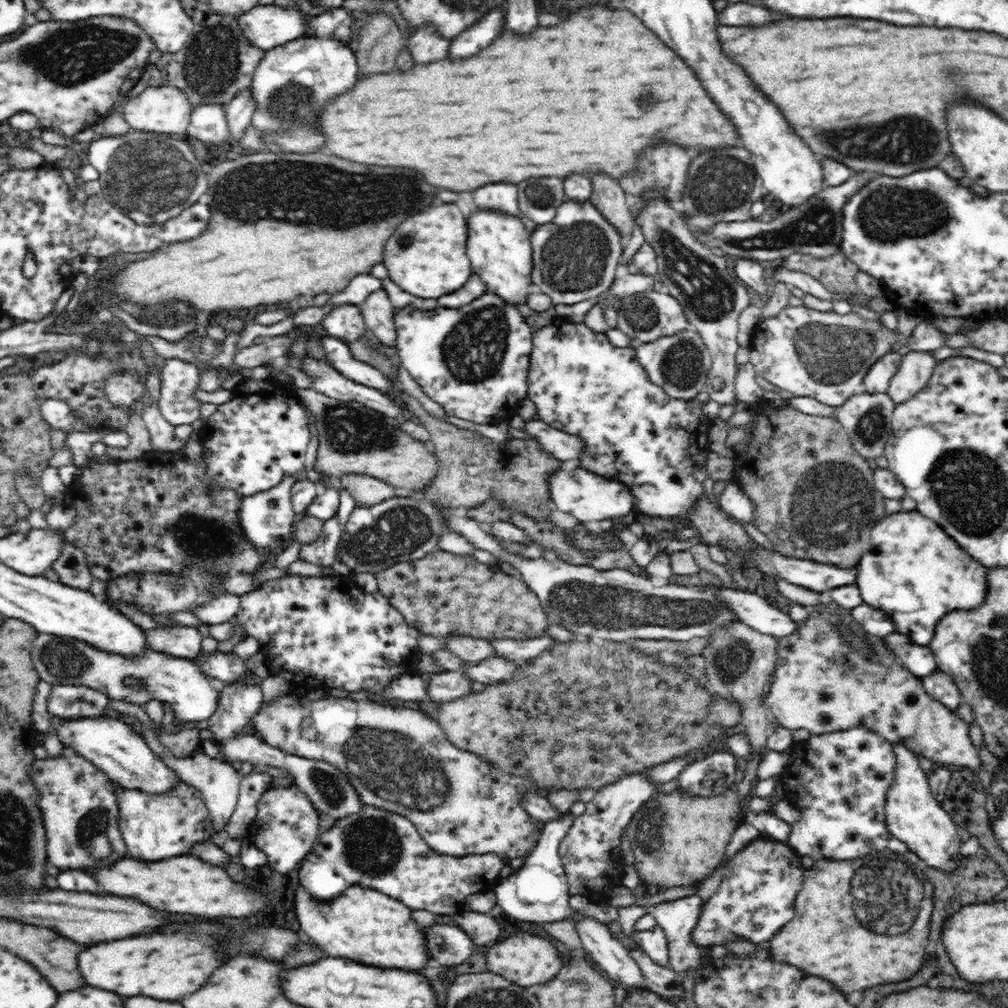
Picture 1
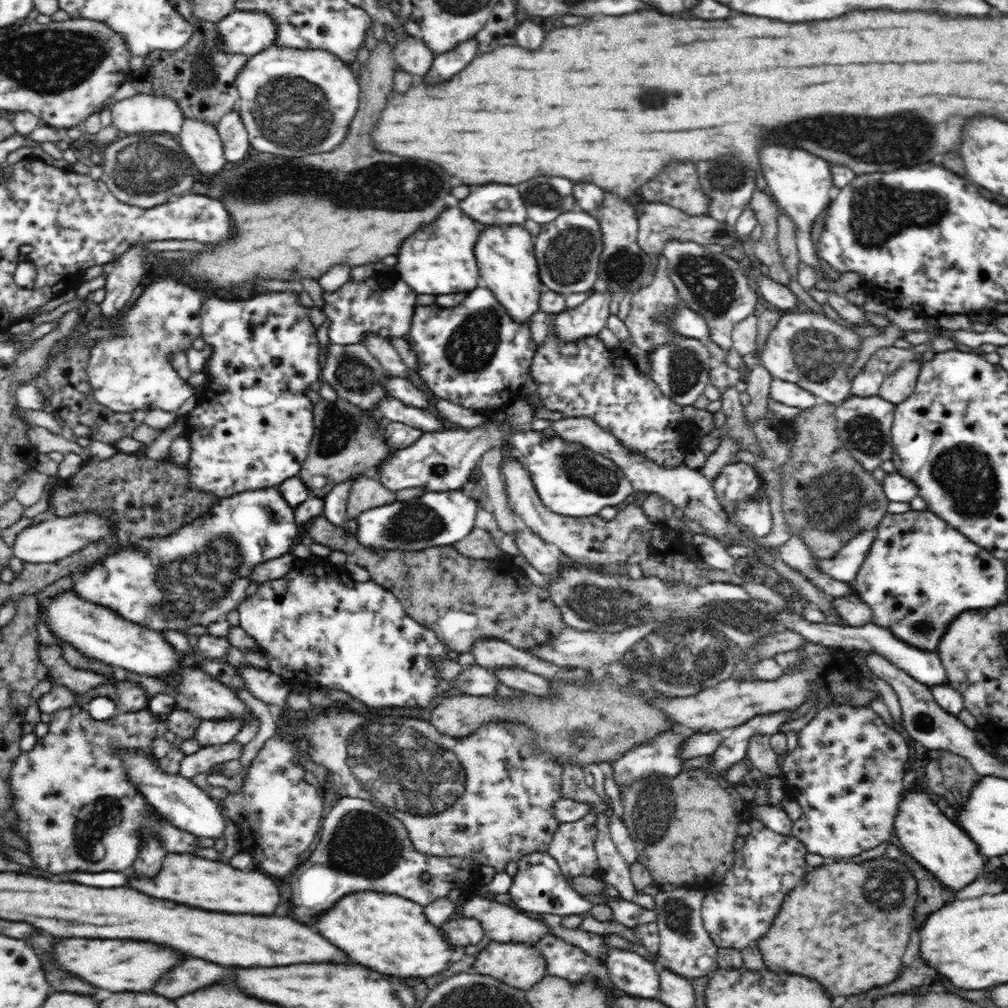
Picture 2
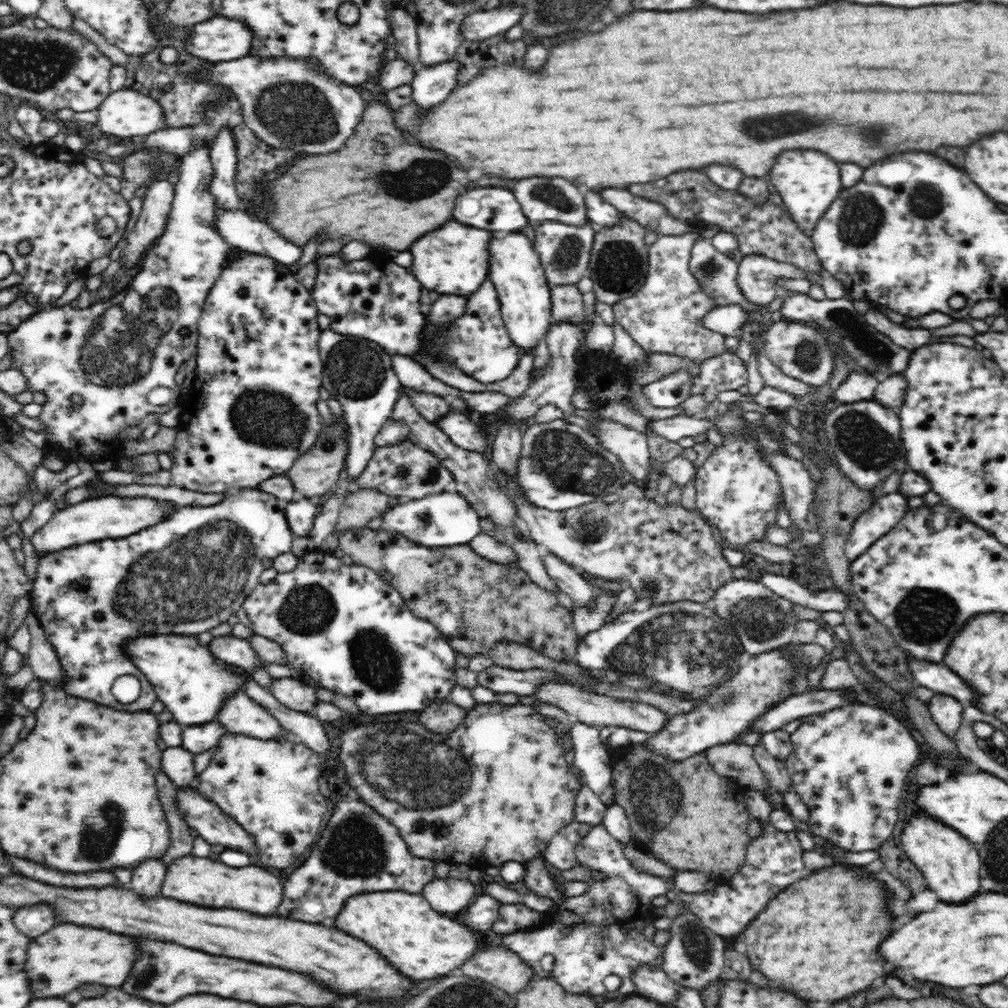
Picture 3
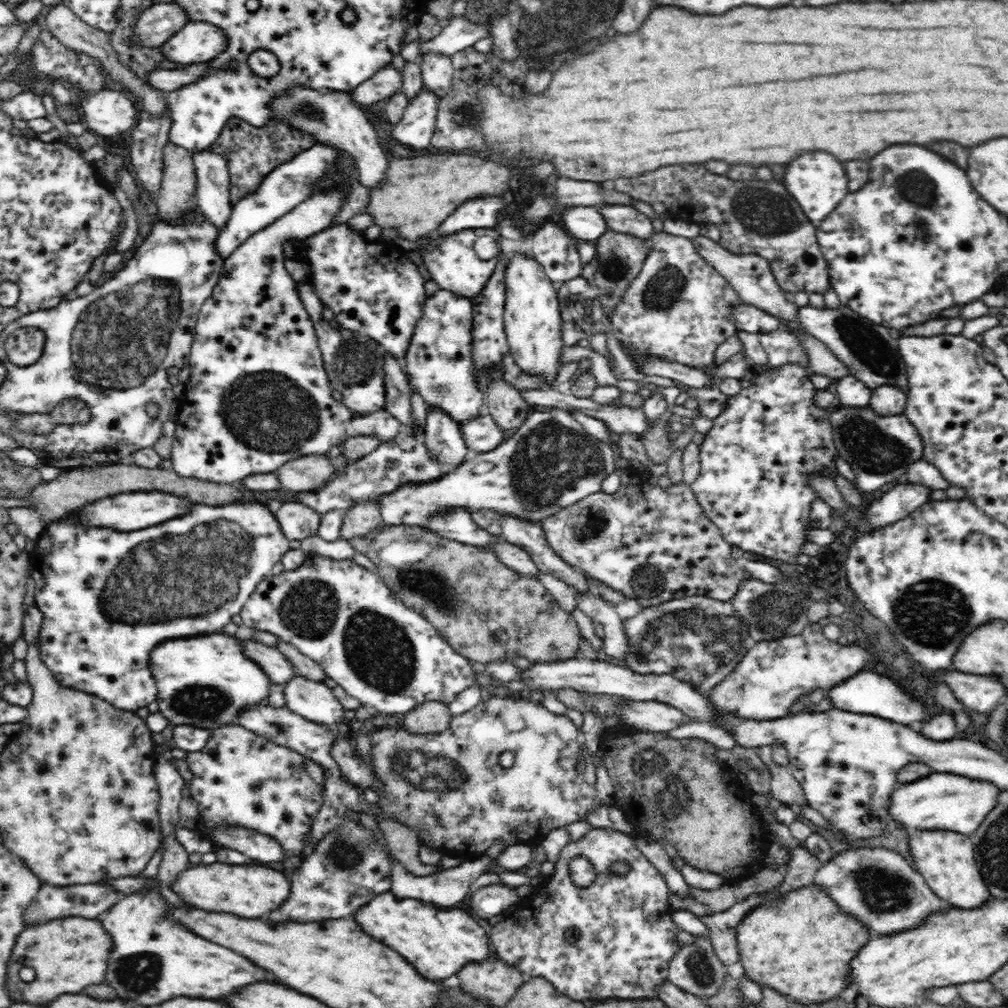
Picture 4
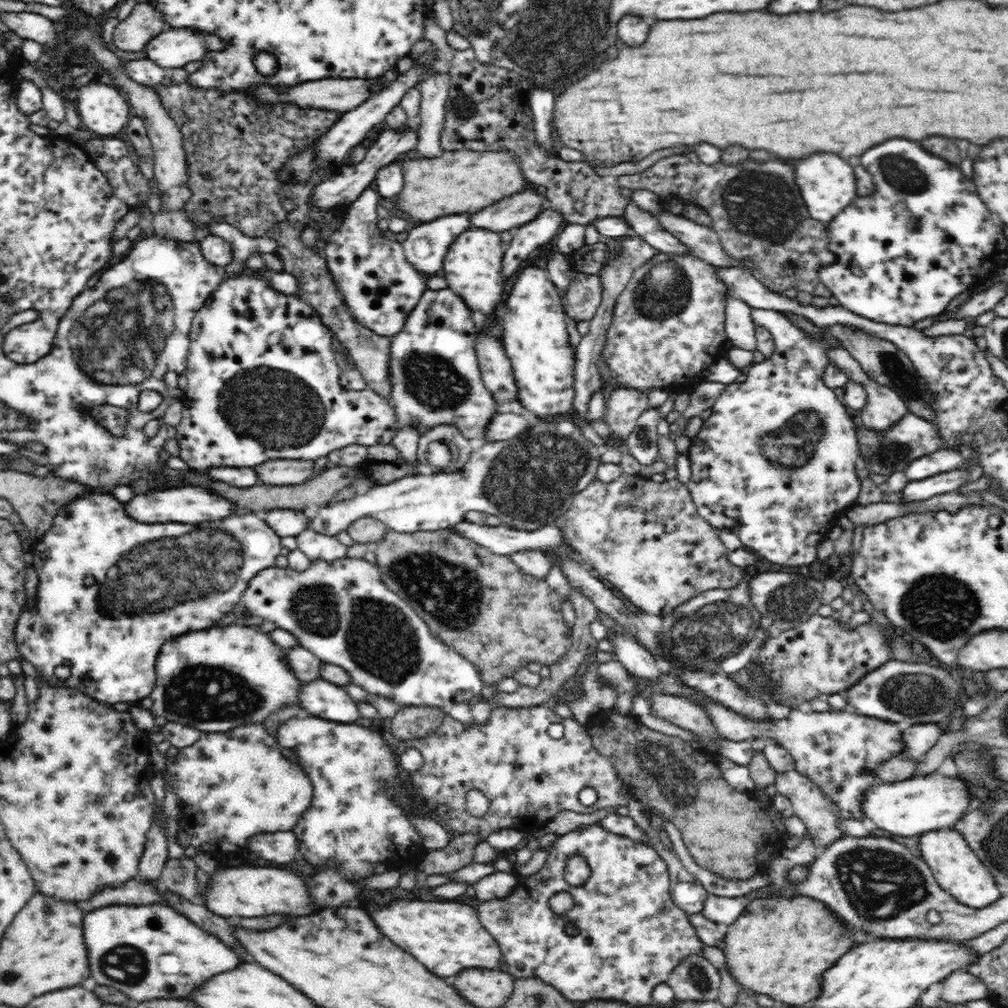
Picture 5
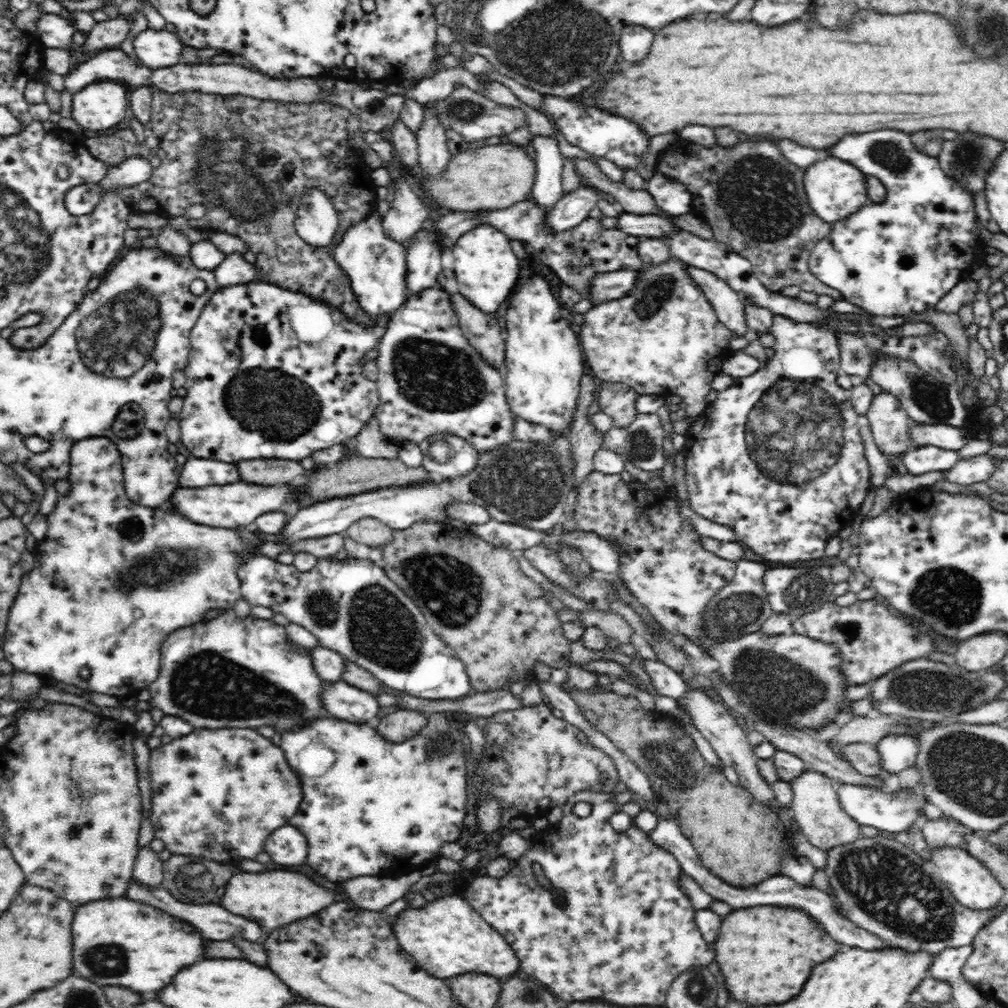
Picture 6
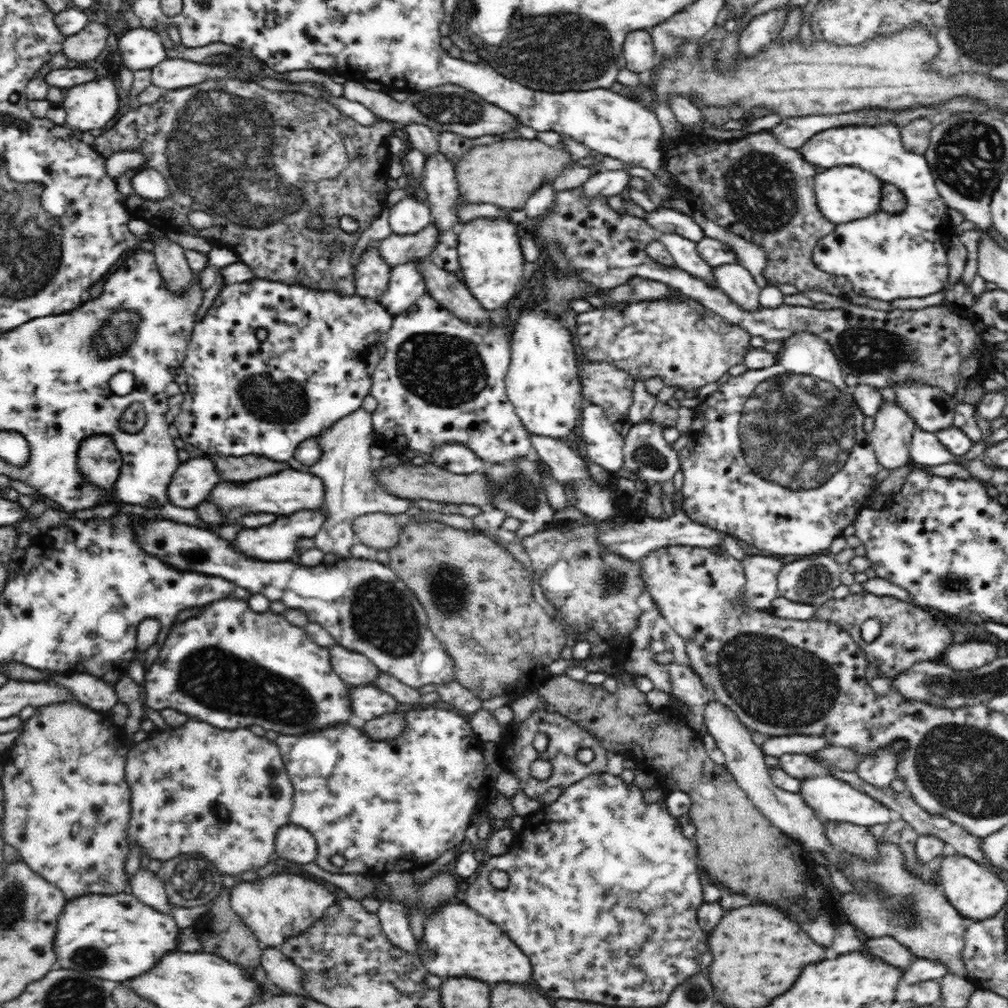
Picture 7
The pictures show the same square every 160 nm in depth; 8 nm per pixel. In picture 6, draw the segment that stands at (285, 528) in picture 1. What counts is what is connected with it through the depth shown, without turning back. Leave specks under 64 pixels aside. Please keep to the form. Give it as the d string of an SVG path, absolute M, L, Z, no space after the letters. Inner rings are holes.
M87 438L82 439L80 442L77 442L74 446L72 446L71 450L71 462L70 465L70 474L68 476L69 482L71 483L71 489L69 490L69 493L66 495L62 495L58 497L58 501L56 502L56 507L50 514L48 514L47 522L48 522L48 532L46 532L46 537L43 540L40 540L36 544L36 548L32 550L32 554L35 558L35 564L33 567L33 570L30 571L28 574L25 574L23 576L19 593L16 595L16 598L13 599L12 606L9 610L8 620L7 620L7 630L6 630L6 638L5 643L2 644L1 650L4 652L7 661L17 670L28 672L30 674L37 674L43 678L50 678L51 680L56 679L60 680L60 682L64 682L64 684L73 684L77 686L78 688L81 688L83 690L89 690L92 692L100 693L100 694L106 694L106 695L112 695L115 697L119 697L122 700L124 698L135 698L137 696L137 693L141 690L144 690L147 688L149 684L152 684L156 680L156 677L159 675L160 672L160 658L161 658L161 647L163 646L163 643L166 641L166 638L168 637L168 634L172 634L176 629L184 628L187 626L192 626L192 624L196 624L196 622L202 622L202 616L206 616L206 613L209 612L212 609L220 608L220 610L226 610L226 609L232 609L234 606L234 602L238 600L238 598L242 598L241 593L241 583L239 582L239 577L237 574L237 571L240 570L240 566L242 564L242 556L241 555L254 555L259 554L257 550L259 549L259 546L264 543L264 541L261 539L261 536L258 536L258 533L256 530L249 530L248 528L242 526L240 528L236 529L226 529L224 528L212 528L212 526L200 526L200 524L194 524L194 522L190 522L190 520L186 520L186 518L182 518L182 515L178 514L170 514L170 512L166 512L166 510L160 510L160 508L156 508L156 510L152 510L152 508L144 508L144 506L136 506L134 502L130 501L128 499L128 496L124 494L124 479L123 479L123 468L122 468L122 459L120 458L120 451L118 447L116 446L115 442L112 442L109 438ZM168 548L172 548L172 550L168 550ZM176 550L180 550L180 552L176 552ZM184 552L184 554L182 554ZM192 552L196 552L196 554L192 554ZM194 556L198 558L198 570L194 570L194 572L186 572L186 568L196 568L196 560L194 560ZM174 558L174 560L172 560ZM210 560L210 562L208 562ZM142 564L146 564L146 566L142 567ZM172 566L174 566L174 572L178 572L178 570L182 570L180 574L174 574L172 578L170 578L170 572L172 572ZM154 568L154 570L153 570ZM138 572L141 572L142 574L138 574ZM154 572L158 572L160 576L164 576L164 578L170 578L170 580L160 580L160 578L154 578ZM142 576L142 580L145 580L146 582L142 582L142 586L136 582L138 578ZM160 580L160 584L158 586L155 586L157 581ZM136 586L136 588L134 588ZM140 586L140 588L138 588ZM152 587L152 588L148 588ZM134 588L134 590L132 590ZM90 626L90 628L88 628ZM94 626L98 626L98 628L94 628ZM80 668L90 668L92 670L91 676L87 681L84 681L82 678L80 678Z

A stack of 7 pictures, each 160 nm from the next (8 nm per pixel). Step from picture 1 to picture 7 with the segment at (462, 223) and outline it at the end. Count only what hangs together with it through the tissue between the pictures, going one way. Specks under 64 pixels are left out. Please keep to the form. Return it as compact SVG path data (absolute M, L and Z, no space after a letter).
M472 219L458 232L458 258L462 281L486 310L499 314L520 290L518 284L524 274L524 257L518 238L519 226L510 219Z

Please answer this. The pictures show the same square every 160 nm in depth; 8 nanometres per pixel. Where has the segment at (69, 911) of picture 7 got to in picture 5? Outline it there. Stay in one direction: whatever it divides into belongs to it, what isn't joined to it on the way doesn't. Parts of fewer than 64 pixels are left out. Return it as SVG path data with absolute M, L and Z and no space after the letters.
M168 904L108 905L84 915L84 940L92 978L102 986L122 990L136 1002L154 998L184 998L204 978L240 966L242 958L216 936L200 930Z

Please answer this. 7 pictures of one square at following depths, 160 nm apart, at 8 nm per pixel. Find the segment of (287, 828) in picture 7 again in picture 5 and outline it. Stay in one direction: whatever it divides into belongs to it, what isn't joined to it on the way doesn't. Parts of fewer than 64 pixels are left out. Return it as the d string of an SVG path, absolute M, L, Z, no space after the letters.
M293 831L262 833L251 837L246 847L258 858L278 862L278 864L288 864L299 852L299 839Z

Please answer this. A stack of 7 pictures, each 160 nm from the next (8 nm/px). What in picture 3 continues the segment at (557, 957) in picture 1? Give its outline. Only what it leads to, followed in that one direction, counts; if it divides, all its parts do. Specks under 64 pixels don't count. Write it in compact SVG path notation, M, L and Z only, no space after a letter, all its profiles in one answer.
M504 946L488 948L476 954L476 958L470 958L462 970L466 976L478 978L508 992L520 992L532 978L537 978L531 966L524 966L524 961L512 954L510 950L504 950Z

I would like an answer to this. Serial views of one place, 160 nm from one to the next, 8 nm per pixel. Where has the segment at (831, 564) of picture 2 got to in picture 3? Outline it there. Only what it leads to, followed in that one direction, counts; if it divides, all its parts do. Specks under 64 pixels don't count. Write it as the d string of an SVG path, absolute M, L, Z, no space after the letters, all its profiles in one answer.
M900 493L884 494L866 514L854 521L845 552L848 564L852 564L854 559L864 554L868 547L888 534L907 515L907 500L908 497Z

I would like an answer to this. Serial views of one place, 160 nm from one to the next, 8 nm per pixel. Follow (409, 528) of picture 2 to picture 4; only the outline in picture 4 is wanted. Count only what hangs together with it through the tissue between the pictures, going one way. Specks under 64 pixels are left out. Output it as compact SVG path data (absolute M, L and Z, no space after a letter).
M460 509L448 513L447 516L438 516L430 524L422 527L430 534L439 535L452 542L463 543L465 546L487 547L496 544L500 539L491 537L472 519L469 509Z

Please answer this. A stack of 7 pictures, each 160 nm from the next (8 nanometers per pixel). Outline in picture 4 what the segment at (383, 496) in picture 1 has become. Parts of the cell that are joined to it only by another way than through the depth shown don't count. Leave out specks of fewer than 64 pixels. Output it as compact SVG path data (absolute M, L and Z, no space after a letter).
M376 500L356 503L344 512L340 540L350 541L355 537L372 535L372 531L381 524L380 506Z

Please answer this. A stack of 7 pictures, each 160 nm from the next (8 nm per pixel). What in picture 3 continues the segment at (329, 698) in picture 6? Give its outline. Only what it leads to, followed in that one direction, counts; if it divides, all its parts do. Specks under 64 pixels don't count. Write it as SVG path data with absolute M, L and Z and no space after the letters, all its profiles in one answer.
M294 677L272 679L268 690L280 701L280 704L292 710L300 710L314 714L314 706L318 702L316 690L310 685L304 685L302 680Z

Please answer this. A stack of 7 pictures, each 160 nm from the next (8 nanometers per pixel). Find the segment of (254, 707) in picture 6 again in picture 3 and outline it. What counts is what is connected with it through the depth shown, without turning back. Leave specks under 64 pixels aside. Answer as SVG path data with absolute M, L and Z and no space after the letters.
M194 636L136 638L136 642L128 646L127 654L132 654L131 661L136 662L136 668L146 675L165 709L174 715L175 722L183 726L214 721L222 706L240 691L238 675L228 673L225 662L216 658L206 646L200 646Z

